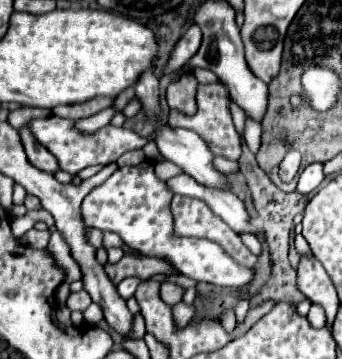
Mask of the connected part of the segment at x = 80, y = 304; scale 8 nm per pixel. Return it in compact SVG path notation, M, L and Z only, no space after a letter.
M78 291L78 293L70 293L66 305L72 309L72 311L84 311L88 305L92 303L92 299L88 297L86 291Z

